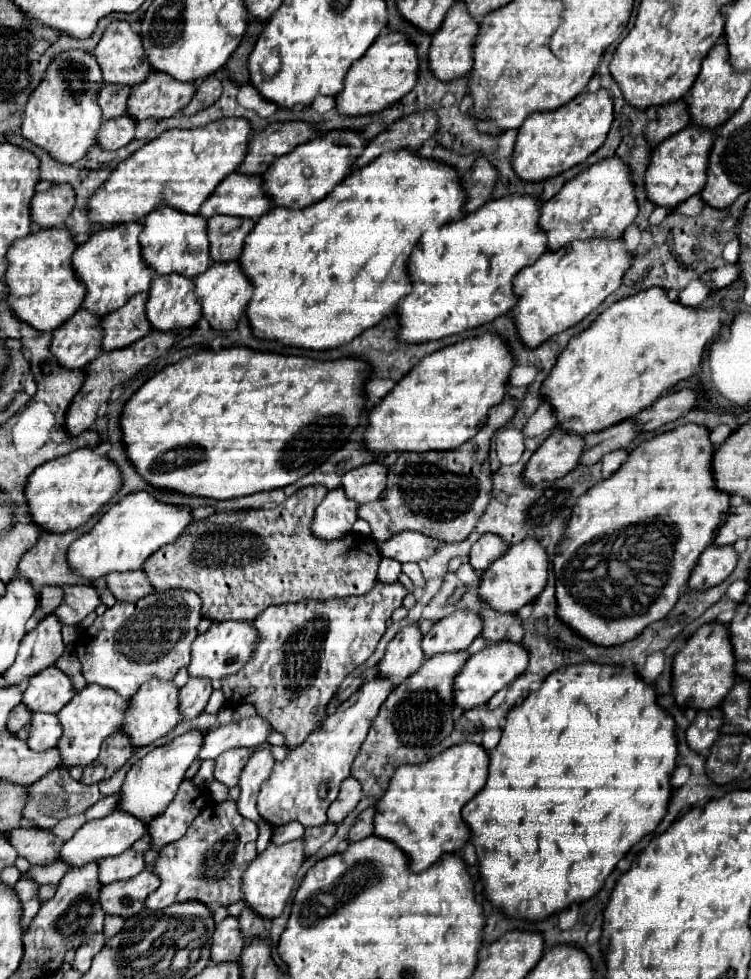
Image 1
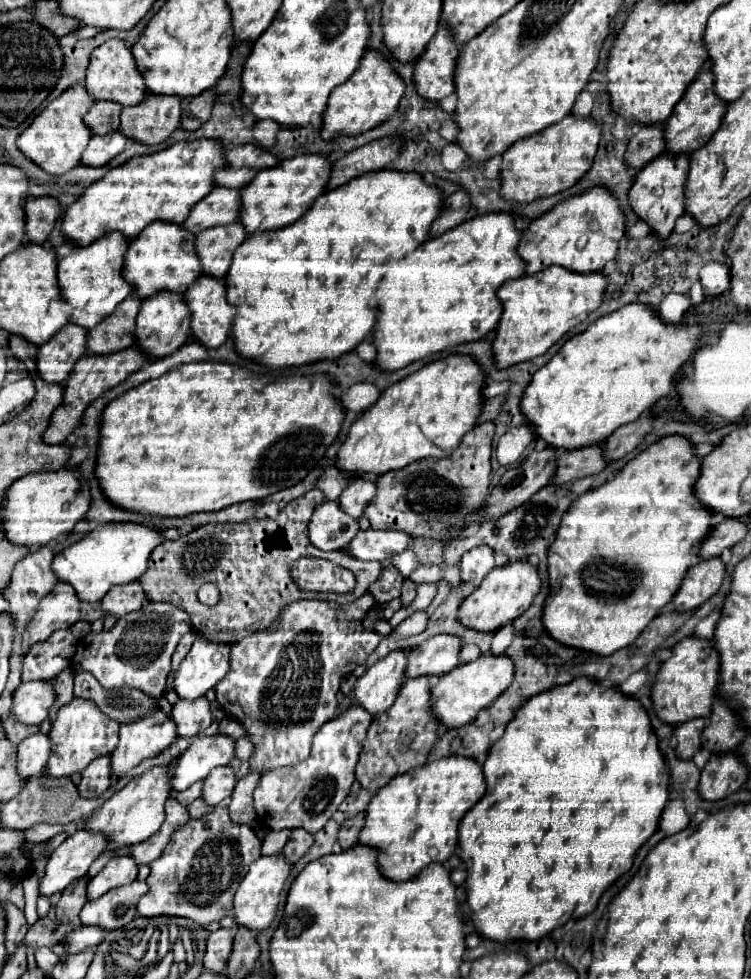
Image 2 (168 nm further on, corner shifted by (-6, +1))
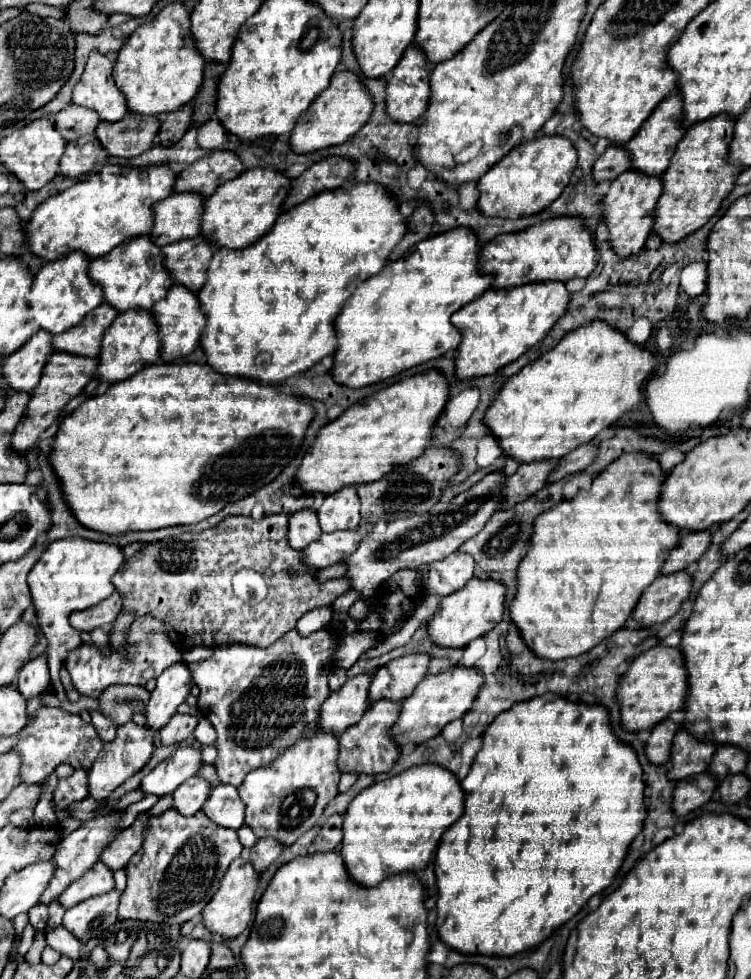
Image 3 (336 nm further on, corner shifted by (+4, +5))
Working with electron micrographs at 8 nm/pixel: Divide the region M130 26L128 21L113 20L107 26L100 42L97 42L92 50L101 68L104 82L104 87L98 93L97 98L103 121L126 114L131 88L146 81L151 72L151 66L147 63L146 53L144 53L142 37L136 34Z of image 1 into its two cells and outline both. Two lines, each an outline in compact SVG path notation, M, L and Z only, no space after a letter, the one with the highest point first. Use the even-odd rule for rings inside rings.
M113 20L107 26L100 42L93 48L92 53L102 71L104 85L126 86L129 89L146 81L151 72L147 63L146 53L142 45L142 37L130 28L128 21Z
M104 85L97 98L103 121L126 114L130 92L126 86Z

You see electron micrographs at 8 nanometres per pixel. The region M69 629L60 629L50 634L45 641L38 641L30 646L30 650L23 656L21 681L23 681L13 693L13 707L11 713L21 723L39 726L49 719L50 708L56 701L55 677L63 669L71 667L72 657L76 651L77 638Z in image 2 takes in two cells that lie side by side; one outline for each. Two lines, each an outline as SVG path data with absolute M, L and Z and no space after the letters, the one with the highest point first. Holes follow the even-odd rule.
M69 629L56 630L45 641L30 646L23 656L21 681L55 680L63 669L71 667L77 638L70 632Z
M54 680L22 682L13 693L11 713L26 725L39 726L49 719L50 708L56 701L54 682Z

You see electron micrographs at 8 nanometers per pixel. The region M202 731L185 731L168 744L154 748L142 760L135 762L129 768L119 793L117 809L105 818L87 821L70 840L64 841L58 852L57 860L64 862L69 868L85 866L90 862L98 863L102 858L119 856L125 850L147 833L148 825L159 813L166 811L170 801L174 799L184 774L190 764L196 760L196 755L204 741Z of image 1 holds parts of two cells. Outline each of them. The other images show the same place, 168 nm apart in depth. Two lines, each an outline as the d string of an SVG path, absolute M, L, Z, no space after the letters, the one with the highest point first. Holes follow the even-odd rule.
M199 730L185 731L181 736L177 736L168 744L154 748L142 760L135 762L122 783L117 809L145 821L147 825L158 817L159 813L166 811L168 804L176 796L180 783L183 782L185 772L196 760L204 735L205 733Z
M116 809L105 818L87 821L70 840L64 841L62 849L58 852L57 860L64 862L69 868L85 866L90 862L98 863L102 858L119 856L125 850L147 833L148 825L145 821L131 816L123 810Z

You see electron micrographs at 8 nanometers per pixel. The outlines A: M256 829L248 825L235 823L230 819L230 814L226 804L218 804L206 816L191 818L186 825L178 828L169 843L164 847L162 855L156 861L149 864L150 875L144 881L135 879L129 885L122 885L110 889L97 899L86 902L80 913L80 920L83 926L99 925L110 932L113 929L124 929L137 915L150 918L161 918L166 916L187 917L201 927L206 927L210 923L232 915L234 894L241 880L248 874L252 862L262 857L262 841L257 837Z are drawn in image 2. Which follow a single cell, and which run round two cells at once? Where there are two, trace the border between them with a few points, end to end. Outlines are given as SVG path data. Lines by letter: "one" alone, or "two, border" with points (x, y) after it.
A: two, border (145, 880), (148, 889), (136, 905), (137, 914)

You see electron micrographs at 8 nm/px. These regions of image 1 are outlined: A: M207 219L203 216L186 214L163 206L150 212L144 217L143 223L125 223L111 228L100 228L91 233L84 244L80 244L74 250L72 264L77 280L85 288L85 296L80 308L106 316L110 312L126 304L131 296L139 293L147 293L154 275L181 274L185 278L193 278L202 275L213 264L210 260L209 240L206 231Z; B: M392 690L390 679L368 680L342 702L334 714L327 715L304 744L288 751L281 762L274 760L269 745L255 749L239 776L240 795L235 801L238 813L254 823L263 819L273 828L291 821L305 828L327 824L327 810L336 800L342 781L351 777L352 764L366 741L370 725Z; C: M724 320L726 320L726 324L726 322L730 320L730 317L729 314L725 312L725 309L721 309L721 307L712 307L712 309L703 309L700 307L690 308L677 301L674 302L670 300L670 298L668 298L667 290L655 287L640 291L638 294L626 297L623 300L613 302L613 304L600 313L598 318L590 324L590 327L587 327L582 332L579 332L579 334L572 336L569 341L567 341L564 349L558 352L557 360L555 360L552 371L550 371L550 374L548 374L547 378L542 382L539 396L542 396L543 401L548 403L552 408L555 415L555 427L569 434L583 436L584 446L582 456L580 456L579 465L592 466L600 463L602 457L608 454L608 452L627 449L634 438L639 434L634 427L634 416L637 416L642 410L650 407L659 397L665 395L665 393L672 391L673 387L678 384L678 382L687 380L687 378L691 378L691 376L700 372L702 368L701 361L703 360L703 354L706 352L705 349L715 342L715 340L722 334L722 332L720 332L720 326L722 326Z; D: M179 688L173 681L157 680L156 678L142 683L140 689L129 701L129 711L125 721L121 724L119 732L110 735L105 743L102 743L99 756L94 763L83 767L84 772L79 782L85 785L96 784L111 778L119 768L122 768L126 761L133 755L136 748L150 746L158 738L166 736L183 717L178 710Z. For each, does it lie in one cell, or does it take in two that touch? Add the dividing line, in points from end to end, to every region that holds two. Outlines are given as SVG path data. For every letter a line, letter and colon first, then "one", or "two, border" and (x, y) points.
A: two, border (142, 223), (138, 236), (141, 257), (155, 274)
B: two, border (275, 761), (269, 775), (259, 786), (256, 797), (256, 809), (261, 818)
C: two, border (632, 419), (624, 419), (600, 431), (587, 433), (583, 437)
D: two, border (119, 731), (129, 740), (135, 748)

